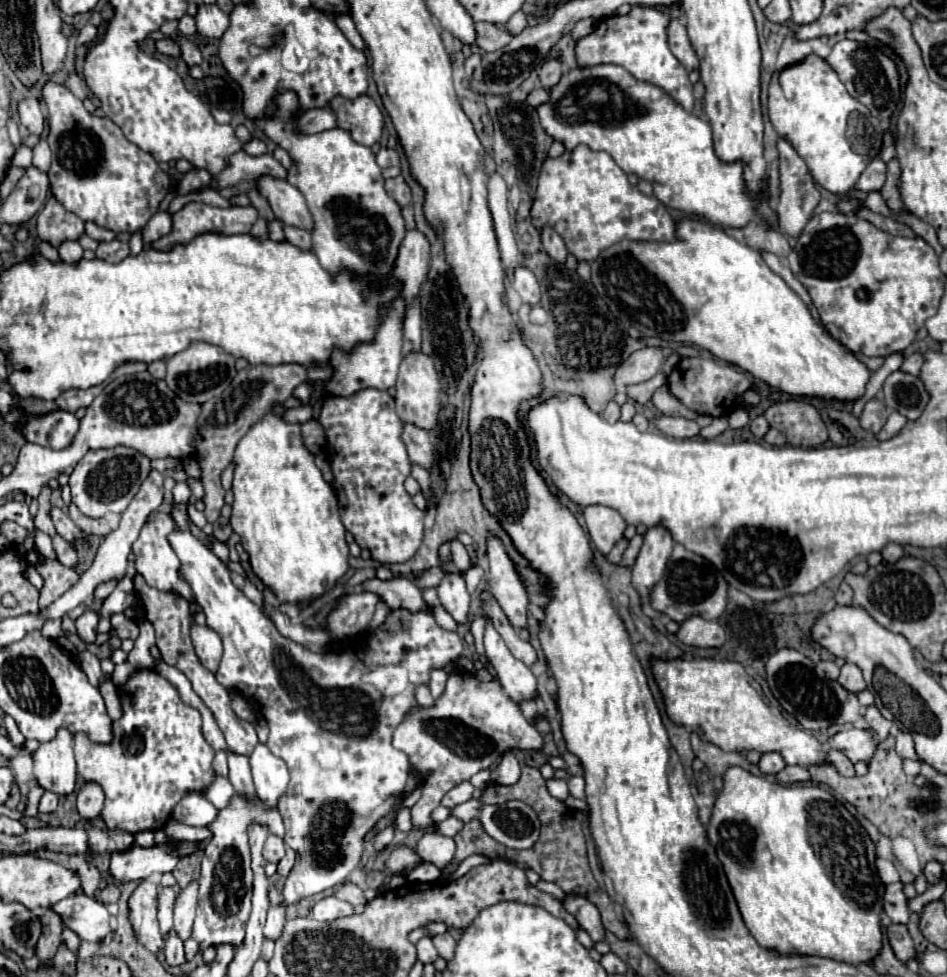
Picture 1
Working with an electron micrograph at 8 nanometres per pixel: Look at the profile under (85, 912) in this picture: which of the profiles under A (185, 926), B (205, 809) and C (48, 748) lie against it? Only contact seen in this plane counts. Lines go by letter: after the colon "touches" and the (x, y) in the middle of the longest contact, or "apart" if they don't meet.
A: apart
B: apart
C: apart

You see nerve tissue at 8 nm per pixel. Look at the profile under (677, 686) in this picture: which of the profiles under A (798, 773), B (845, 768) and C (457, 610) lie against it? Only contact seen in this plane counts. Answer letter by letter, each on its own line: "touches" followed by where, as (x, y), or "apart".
A: touches (798, 765)
B: touches (826, 755)
C: apart

